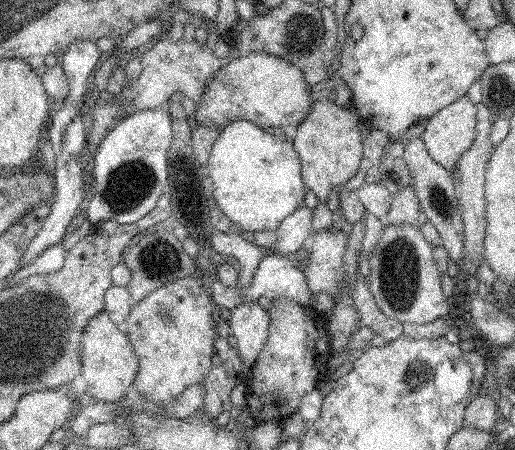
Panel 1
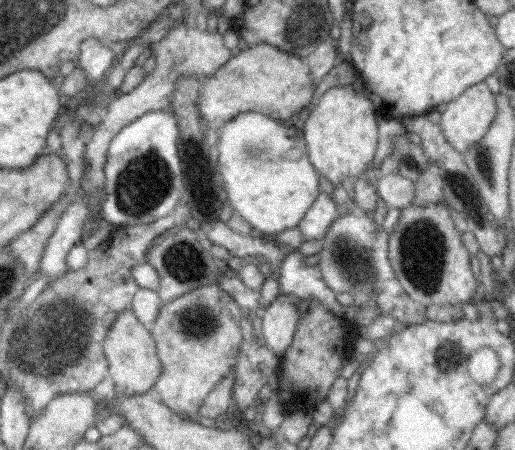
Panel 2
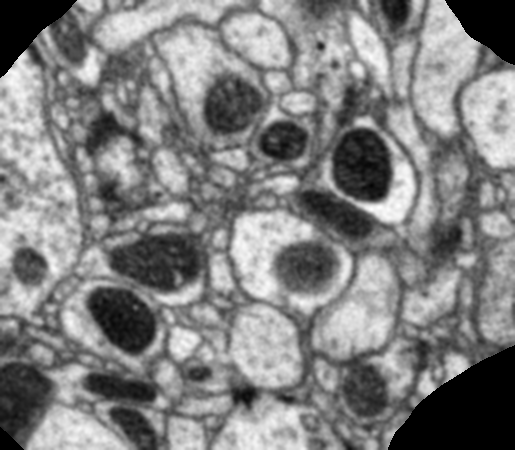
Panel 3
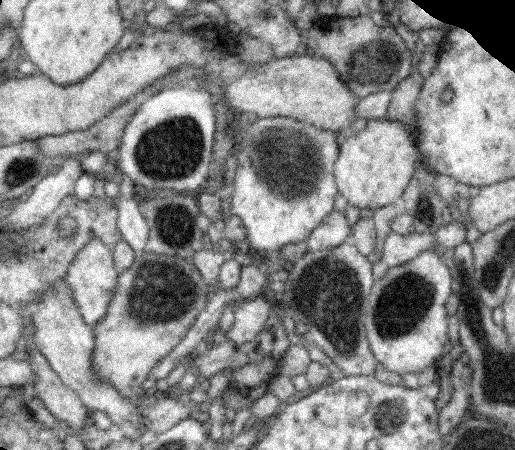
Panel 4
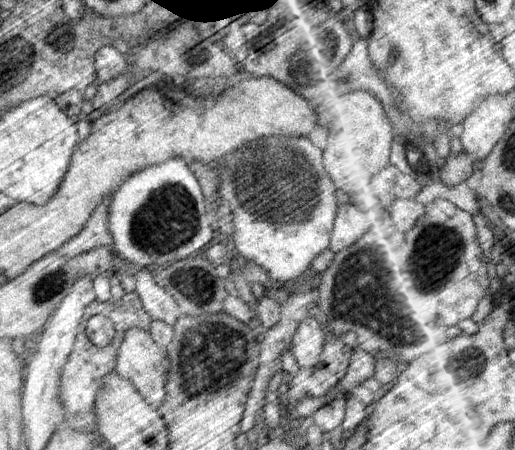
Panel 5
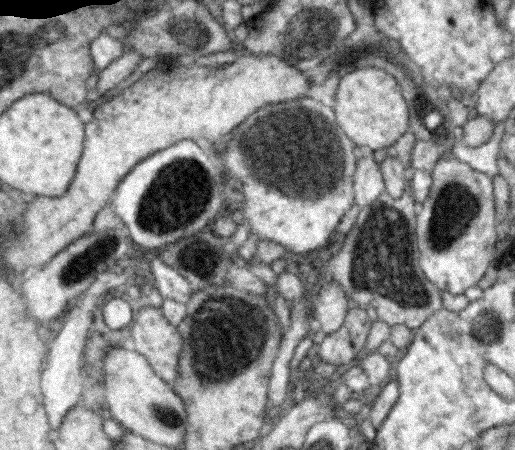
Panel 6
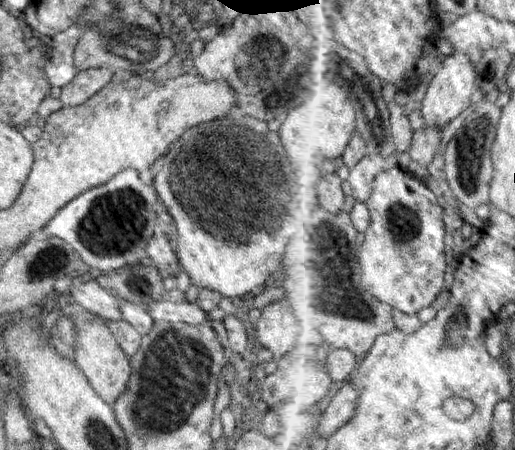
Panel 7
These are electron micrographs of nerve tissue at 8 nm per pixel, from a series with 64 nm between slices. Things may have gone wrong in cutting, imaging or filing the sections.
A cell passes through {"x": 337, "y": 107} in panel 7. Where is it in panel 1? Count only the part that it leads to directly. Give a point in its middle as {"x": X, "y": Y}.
{"x": 330, "y": 146}

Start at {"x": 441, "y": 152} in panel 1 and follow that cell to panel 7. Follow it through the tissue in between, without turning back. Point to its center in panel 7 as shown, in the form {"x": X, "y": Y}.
{"x": 447, "y": 97}

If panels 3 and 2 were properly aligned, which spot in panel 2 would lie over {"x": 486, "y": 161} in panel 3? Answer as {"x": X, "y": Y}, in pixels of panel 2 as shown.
{"x": 55, "y": 102}

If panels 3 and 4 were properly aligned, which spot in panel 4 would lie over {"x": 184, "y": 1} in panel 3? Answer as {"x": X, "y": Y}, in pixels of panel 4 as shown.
{"x": 82, "y": 371}

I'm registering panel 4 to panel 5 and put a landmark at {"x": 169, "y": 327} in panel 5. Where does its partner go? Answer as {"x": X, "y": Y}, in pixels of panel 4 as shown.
{"x": 131, "y": 251}

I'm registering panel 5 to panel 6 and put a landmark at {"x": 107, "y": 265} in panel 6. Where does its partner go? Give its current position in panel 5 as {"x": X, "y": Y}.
{"x": 91, "y": 280}

